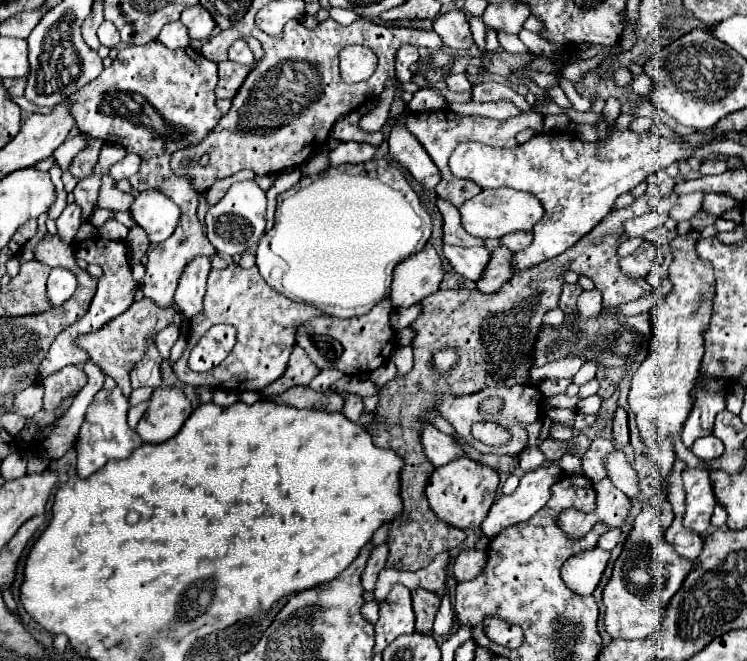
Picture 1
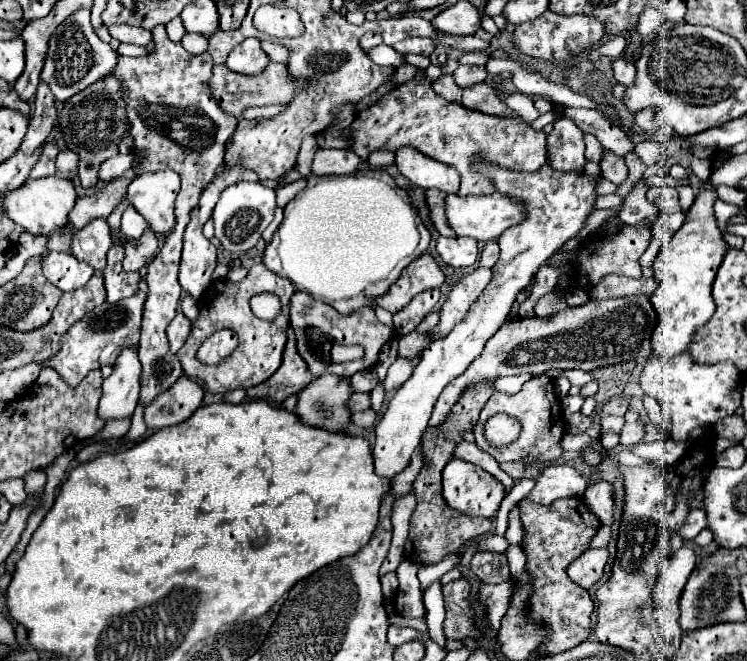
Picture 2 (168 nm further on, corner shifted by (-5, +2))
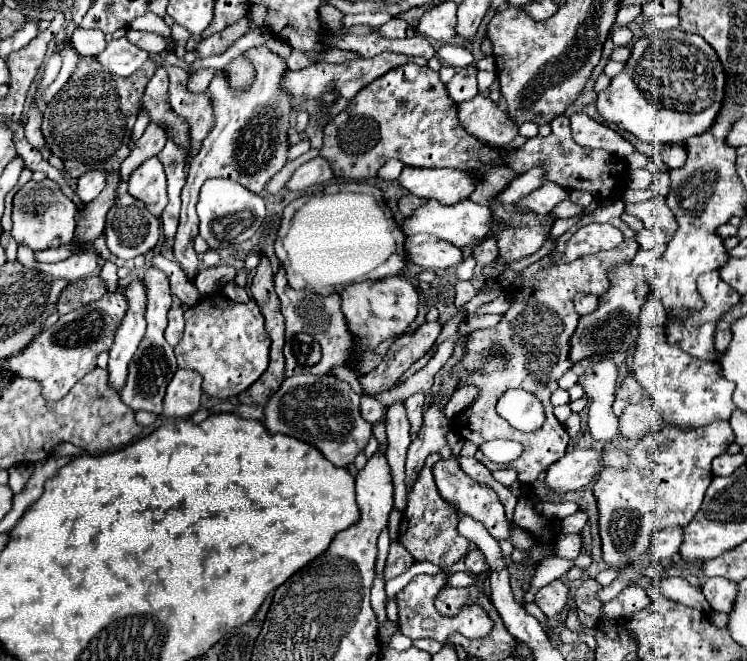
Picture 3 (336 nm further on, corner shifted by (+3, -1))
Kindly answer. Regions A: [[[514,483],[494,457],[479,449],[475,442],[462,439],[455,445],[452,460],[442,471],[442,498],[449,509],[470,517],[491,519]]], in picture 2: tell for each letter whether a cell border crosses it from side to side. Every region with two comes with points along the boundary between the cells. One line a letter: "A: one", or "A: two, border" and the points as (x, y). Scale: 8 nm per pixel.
A: two, border (452, 459), (459, 458), (478, 465), (498, 479), (506, 491)

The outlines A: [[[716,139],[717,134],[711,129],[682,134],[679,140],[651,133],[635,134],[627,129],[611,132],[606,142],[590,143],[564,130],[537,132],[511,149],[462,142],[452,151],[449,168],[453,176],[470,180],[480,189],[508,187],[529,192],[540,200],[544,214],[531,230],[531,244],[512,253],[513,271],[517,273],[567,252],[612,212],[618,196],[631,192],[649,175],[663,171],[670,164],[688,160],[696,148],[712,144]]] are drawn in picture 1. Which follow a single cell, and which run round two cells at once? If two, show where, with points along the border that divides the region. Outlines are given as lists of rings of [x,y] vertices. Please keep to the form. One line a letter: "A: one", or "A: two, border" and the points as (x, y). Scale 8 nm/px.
A: one

